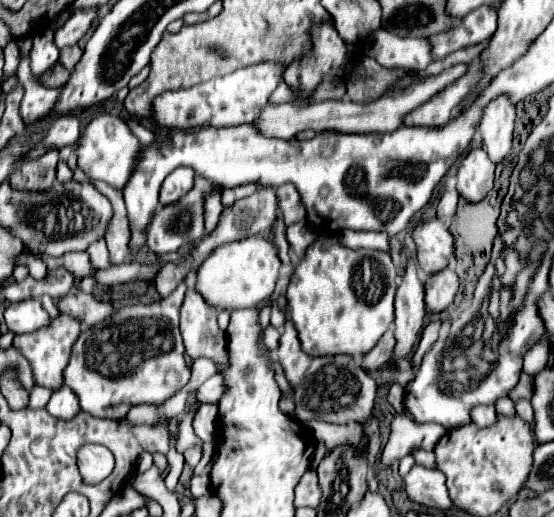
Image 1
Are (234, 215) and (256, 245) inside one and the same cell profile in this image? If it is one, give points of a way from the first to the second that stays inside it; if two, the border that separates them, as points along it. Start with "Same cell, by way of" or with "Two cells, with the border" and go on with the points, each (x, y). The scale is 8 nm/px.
Two cells, with the border (196, 266), (201, 265), (223, 244), (263, 234)

